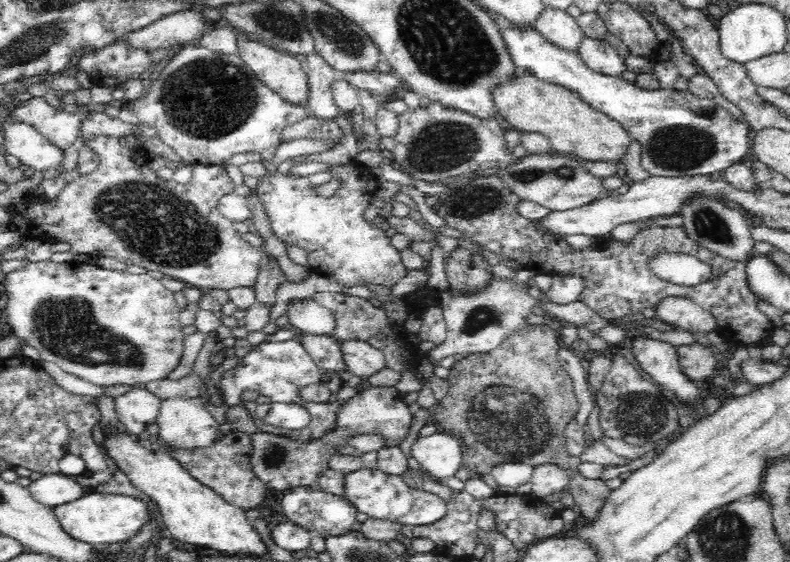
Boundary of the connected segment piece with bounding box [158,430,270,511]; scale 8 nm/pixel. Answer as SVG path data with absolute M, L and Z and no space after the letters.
M230 431L228 434L218 436L218 438L205 447L174 447L168 445L164 439L158 439L158 446L162 452L173 458L188 474L195 478L200 485L208 487L220 498L237 506L244 511L250 508L261 508L266 500L269 487L256 476L252 469L252 454L254 454L254 445L250 434L242 431Z

